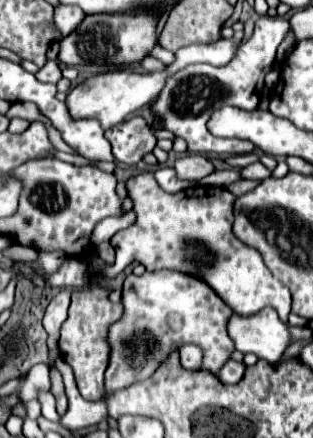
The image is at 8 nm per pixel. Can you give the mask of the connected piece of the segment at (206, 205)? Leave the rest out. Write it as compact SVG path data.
M141 172L127 180L127 190L135 204L133 210L137 212L137 222L111 238L115 264L107 264L101 258L89 260L91 282L99 282L99 276L103 280L113 280L123 268L137 260L149 272L177 270L207 282L239 316L251 316L261 308L271 306L279 312L279 318L287 322L291 312L291 292L271 274L261 254L239 242L231 232L235 196L227 188L191 186L183 192L169 194L157 184L151 172Z

